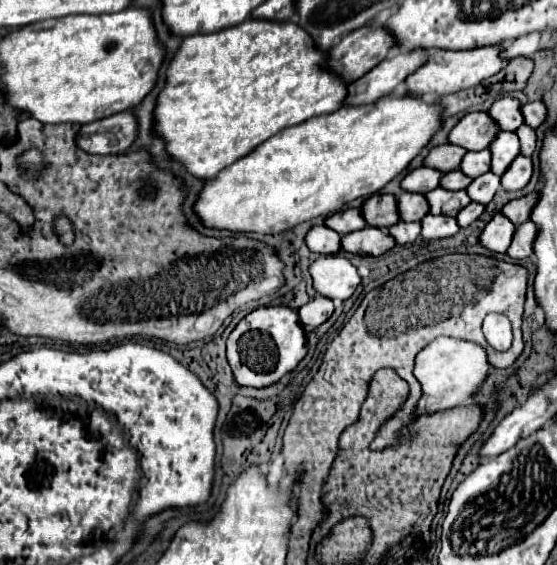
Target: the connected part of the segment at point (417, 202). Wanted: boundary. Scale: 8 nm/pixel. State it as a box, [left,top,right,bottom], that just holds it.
[397,193,427,221]

